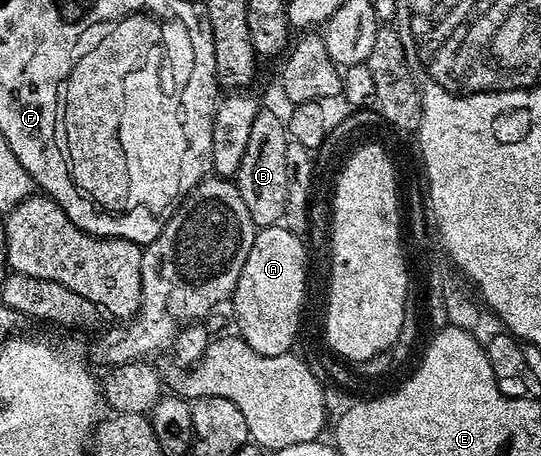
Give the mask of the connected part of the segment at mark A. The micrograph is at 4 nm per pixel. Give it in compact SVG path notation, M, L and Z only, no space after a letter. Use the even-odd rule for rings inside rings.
M282 224L259 227L254 244L250 244L250 256L246 256L246 264L242 264L242 276L238 276L238 284L230 299L232 314L236 317L235 333L250 344L254 352L262 352L262 356L289 353L300 334L300 313L304 310L304 293L308 290L308 250L304 241L301 235L290 232Z

